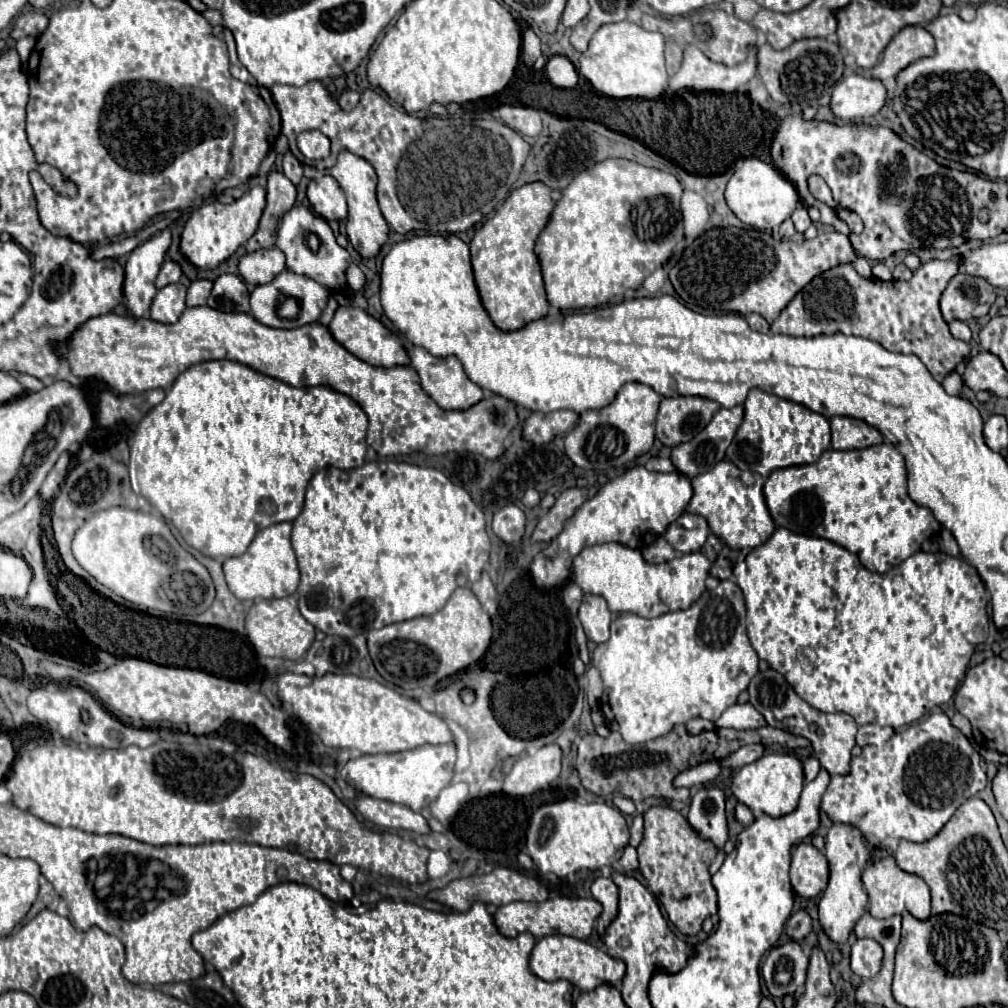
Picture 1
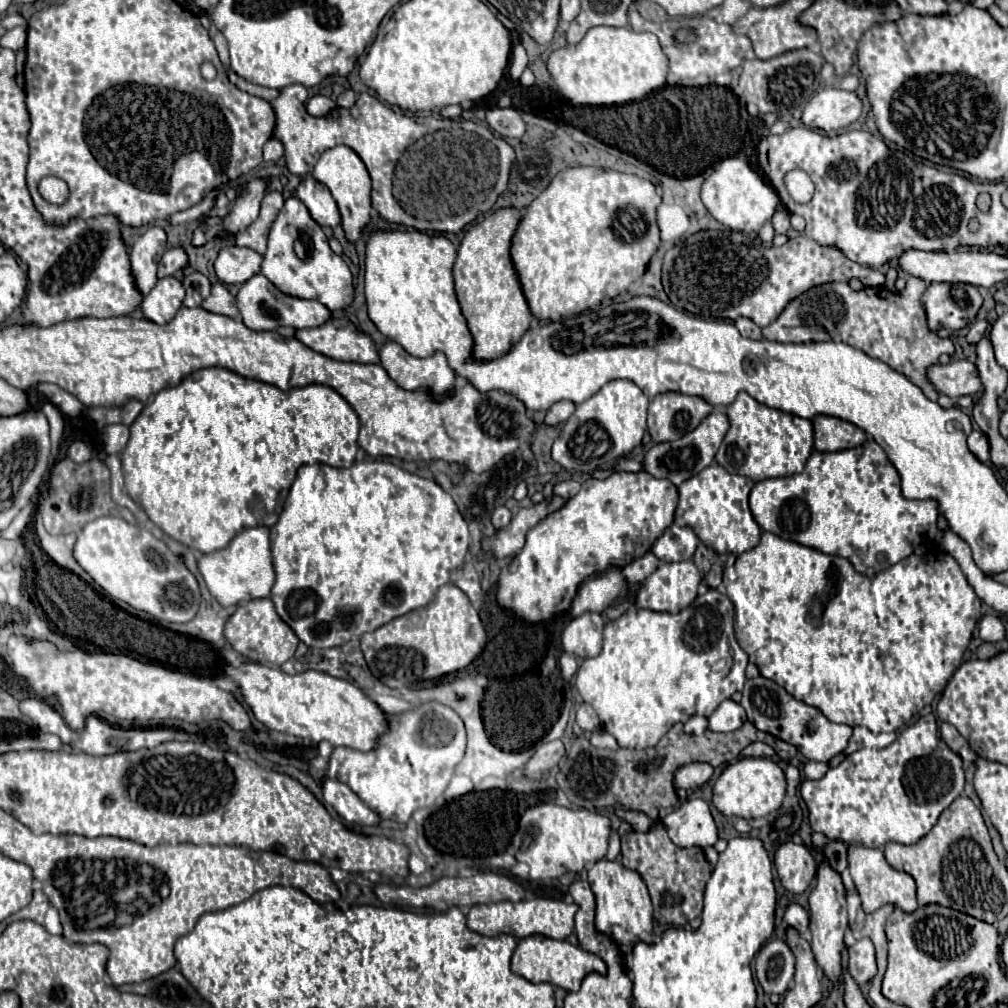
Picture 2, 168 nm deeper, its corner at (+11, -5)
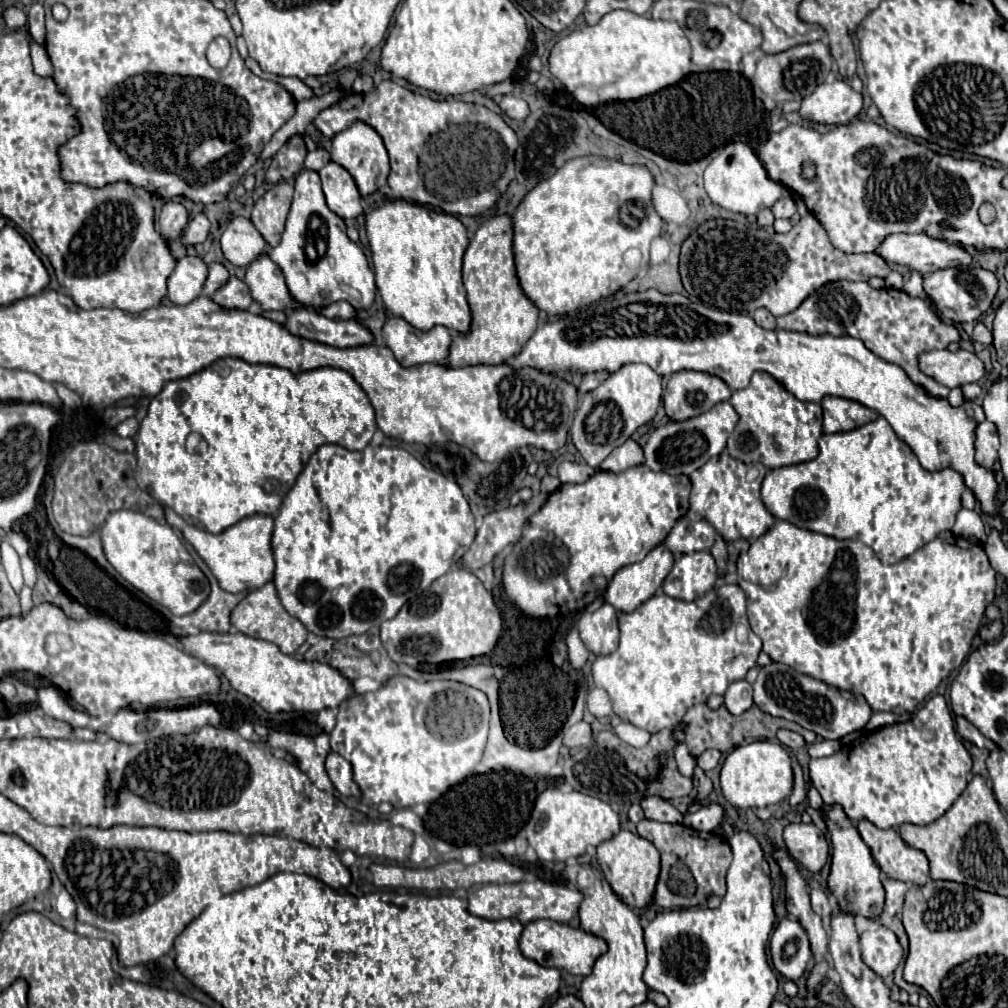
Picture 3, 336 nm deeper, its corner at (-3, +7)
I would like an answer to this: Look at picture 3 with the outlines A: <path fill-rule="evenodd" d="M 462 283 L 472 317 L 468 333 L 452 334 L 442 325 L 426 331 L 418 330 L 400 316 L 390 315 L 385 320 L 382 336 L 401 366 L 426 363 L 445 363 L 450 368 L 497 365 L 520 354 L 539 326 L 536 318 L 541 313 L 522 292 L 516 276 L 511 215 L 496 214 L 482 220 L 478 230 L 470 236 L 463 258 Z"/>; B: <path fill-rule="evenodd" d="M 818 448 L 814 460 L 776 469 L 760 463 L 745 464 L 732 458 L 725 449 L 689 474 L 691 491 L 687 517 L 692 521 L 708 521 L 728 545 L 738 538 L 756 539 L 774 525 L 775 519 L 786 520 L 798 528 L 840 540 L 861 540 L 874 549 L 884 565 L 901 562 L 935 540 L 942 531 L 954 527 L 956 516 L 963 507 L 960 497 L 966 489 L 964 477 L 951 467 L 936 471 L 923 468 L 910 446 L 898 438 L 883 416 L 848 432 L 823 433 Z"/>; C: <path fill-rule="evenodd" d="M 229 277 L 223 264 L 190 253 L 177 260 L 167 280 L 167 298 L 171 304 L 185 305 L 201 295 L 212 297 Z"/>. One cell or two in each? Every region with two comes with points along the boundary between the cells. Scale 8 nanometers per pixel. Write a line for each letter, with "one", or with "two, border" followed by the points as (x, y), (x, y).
A: two, border (452, 334), (449, 348), (445, 362)
B: two, border (769, 469), (761, 481), (760, 496), (763, 505), (775, 518)
C: two, border (208, 262), (208, 273), (202, 289), (203, 294)

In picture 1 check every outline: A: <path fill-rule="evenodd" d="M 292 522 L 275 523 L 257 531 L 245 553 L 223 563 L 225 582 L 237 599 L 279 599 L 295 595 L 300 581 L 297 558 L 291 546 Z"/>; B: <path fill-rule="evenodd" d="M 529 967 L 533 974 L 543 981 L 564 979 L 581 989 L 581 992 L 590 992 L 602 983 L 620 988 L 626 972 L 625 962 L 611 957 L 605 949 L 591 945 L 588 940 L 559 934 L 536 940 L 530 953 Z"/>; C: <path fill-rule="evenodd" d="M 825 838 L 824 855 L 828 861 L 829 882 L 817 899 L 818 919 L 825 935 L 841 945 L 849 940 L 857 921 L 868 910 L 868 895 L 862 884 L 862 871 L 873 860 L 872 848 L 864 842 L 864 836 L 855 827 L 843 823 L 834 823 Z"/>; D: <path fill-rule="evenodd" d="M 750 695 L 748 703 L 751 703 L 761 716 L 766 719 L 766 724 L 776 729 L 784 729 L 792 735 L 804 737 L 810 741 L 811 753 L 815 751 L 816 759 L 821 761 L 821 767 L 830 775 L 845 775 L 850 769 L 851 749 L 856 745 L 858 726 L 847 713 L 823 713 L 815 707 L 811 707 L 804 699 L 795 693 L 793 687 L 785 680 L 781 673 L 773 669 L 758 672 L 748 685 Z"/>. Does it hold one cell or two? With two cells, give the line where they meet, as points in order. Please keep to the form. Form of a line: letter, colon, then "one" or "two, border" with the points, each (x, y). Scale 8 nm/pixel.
A: one
B: one
C: one
D: one

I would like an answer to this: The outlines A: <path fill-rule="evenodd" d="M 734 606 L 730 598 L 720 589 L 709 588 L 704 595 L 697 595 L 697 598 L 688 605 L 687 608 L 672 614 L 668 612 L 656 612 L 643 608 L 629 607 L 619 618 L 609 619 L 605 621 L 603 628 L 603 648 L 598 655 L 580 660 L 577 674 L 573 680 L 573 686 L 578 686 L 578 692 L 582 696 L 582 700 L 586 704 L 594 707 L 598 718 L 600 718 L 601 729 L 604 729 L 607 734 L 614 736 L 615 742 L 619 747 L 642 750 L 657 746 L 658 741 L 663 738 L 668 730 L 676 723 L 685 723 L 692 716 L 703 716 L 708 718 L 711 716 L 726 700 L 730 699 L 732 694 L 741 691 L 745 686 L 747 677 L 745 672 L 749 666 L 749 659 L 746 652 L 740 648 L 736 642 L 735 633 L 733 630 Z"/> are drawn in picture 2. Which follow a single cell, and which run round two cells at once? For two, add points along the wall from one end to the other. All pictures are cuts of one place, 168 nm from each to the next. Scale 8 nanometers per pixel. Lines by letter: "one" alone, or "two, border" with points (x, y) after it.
A: one

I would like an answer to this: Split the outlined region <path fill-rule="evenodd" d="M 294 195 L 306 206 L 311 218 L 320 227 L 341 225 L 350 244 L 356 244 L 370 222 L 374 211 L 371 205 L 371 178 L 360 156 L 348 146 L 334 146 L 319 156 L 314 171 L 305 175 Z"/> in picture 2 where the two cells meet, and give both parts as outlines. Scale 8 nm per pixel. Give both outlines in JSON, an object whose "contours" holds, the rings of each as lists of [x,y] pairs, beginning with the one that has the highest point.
{"contours":[[[[334,146],[319,156],[312,177],[323,182],[330,190],[341,216],[341,227],[350,244],[356,244],[370,222],[374,211],[371,205],[371,178],[360,156],[348,146]]],[[[305,175],[294,195],[306,206],[311,218],[320,227],[341,225],[340,211],[330,190],[323,182],[318,182],[312,175]]]]}

